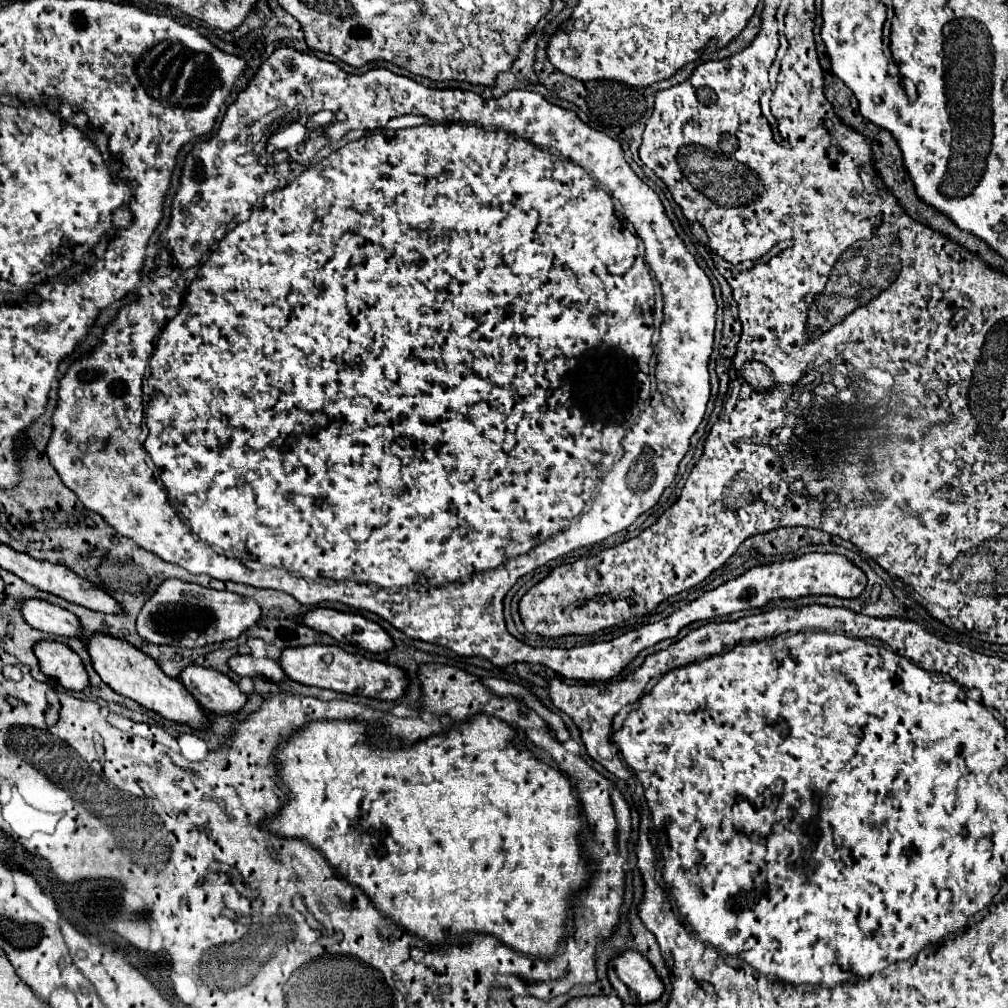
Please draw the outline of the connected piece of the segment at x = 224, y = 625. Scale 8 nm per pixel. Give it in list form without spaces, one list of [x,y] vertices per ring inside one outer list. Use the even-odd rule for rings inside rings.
[[[166,579],[144,603],[136,619],[136,631],[140,637],[156,645],[178,645],[192,649],[210,643],[222,643],[226,639],[236,639],[258,619],[258,603],[248,597],[206,589],[180,579]]]

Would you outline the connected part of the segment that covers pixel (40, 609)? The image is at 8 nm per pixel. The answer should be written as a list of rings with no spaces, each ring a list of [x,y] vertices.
[[[22,599],[18,605],[20,605],[22,617],[30,627],[52,635],[84,639],[82,629],[78,625],[78,617],[74,617],[70,611],[42,599]]]

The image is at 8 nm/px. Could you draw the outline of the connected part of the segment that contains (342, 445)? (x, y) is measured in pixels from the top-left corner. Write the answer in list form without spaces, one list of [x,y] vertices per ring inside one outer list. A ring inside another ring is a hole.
[[[286,47],[276,49],[276,51],[266,59],[266,63],[256,71],[256,75],[248,81],[248,85],[238,93],[238,99],[228,107],[228,111],[226,111],[226,115],[224,115],[224,121],[222,121],[222,125],[220,125],[220,131],[218,131],[214,137],[210,137],[208,141],[196,143],[196,145],[192,147],[192,151],[186,155],[186,161],[184,161],[184,167],[182,167],[182,175],[180,175],[180,187],[178,187],[178,191],[176,191],[176,195],[174,195],[174,199],[172,199],[172,217],[170,217],[170,223],[168,223],[166,231],[162,233],[162,239],[168,241],[166,245],[168,245],[168,249],[170,249],[170,261],[172,261],[172,267],[176,267],[176,273],[182,273],[182,271],[186,271],[186,269],[190,269],[190,267],[200,265],[204,253],[208,253],[208,249],[212,249],[212,247],[216,247],[216,245],[218,245],[218,247],[210,251],[208,261],[198,269],[198,275],[196,275],[196,279],[190,283],[188,293],[186,293],[186,297],[182,299],[182,305],[180,305],[180,311],[178,311],[176,317],[174,317],[174,313],[168,313],[166,301],[162,301],[162,297],[158,297],[158,295],[140,295],[134,303],[124,305],[124,307],[116,313],[116,317],[106,325],[104,335],[100,337],[100,343],[98,343],[88,355],[78,357],[78,359],[74,361],[74,365],[68,367],[68,371],[62,375],[60,387],[58,387],[58,405],[56,405],[56,411],[54,411],[54,415],[52,415],[52,435],[50,441],[48,441],[48,459],[50,459],[52,467],[58,471],[60,479],[64,481],[64,485],[70,487],[70,489],[76,493],[76,497],[84,503],[86,509],[102,515],[102,517],[116,529],[118,535],[126,535],[126,537],[134,539],[142,549],[158,555],[160,559],[164,559],[164,561],[168,561],[168,563],[176,563],[176,565],[188,569],[190,573],[204,573],[204,575],[210,575],[210,577],[220,579],[220,581],[234,581],[234,583],[244,583],[244,585],[250,585],[250,587],[284,591],[284,593],[292,595],[296,601],[300,601],[302,605],[316,605],[316,603],[320,603],[320,601],[340,601],[340,603],[346,603],[346,605],[350,605],[350,607],[354,607],[354,609],[362,609],[362,611],[370,611],[370,613],[380,615],[382,619],[390,621],[396,629],[400,629],[402,633],[406,633],[406,635],[412,637],[412,639],[420,639],[420,641],[428,641],[428,643],[442,645],[442,647],[446,647],[446,649],[456,651],[458,655],[464,655],[464,657],[480,655],[480,657],[486,657],[486,659],[488,659],[490,663],[494,663],[496,667],[506,667],[506,665],[518,663],[518,661],[540,663],[540,665],[546,665],[546,667],[554,669],[554,671],[560,673],[562,677],[578,679],[578,681],[610,681],[610,679],[614,679],[626,665],[630,665],[630,663],[638,657],[638,653],[640,653],[642,649],[652,647],[652,645],[656,645],[658,641],[676,637],[676,635],[680,633],[680,629],[684,629],[686,625],[690,625],[690,623],[694,623],[694,621],[706,621],[706,619],[712,619],[712,617],[732,615],[732,613],[746,611],[746,609],[758,609],[758,607],[764,607],[764,605],[768,605],[770,601],[778,601],[778,599],[800,599],[800,597],[808,597],[808,595],[834,595],[834,597],[842,597],[842,599],[854,599],[854,597],[858,597],[858,595],[862,593],[862,589],[864,589],[864,585],[866,585],[866,575],[864,575],[856,565],[852,565],[846,557],[842,557],[842,555],[832,555],[832,553],[806,553],[806,555],[796,557],[796,559],[790,559],[790,561],[776,561],[776,563],[772,563],[772,565],[752,567],[752,569],[746,571],[744,575],[740,575],[740,577],[736,577],[736,579],[732,579],[732,581],[728,581],[728,583],[724,583],[724,585],[720,585],[720,587],[704,593],[702,597],[698,597],[696,601],[692,601],[692,603],[684,605],[682,609],[674,611],[674,613],[668,615],[666,619],[662,619],[662,621],[658,621],[658,623],[648,623],[648,625],[644,625],[644,627],[640,627],[640,629],[634,629],[634,631],[628,631],[626,635],[622,635],[622,637],[618,637],[618,639],[612,639],[612,641],[602,641],[602,643],[594,643],[594,645],[582,645],[582,647],[574,647],[574,649],[556,649],[556,647],[530,647],[530,645],[518,641],[514,635],[508,633],[506,623],[504,623],[504,613],[502,613],[502,611],[504,611],[504,597],[506,597],[508,589],[510,589],[520,577],[524,577],[524,575],[530,573],[532,569],[536,569],[536,567],[540,567],[540,565],[546,565],[548,561],[558,559],[558,557],[562,557],[562,555],[566,555],[574,549],[594,545],[610,537],[610,535],[626,529],[626,527],[632,525],[642,513],[646,513],[648,509],[652,509],[652,507],[658,503],[658,499],[660,499],[660,495],[664,493],[664,489],[674,481],[676,471],[678,471],[678,463],[684,459],[684,455],[686,455],[686,451],[688,451],[688,447],[690,447],[690,437],[694,435],[696,427],[700,425],[700,421],[702,421],[702,417],[704,417],[704,411],[706,411],[708,397],[710,397],[708,359],[710,359],[710,355],[712,355],[714,315],[716,315],[716,299],[714,299],[712,283],[710,283],[708,275],[698,267],[696,259],[686,251],[682,239],[676,235],[670,219],[666,217],[664,207],[662,207],[662,201],[658,199],[658,195],[632,171],[632,167],[628,167],[620,143],[618,143],[616,139],[608,137],[606,133],[596,131],[596,129],[588,127],[586,123],[582,123],[574,111],[562,109],[562,107],[558,107],[558,105],[548,103],[540,93],[532,93],[532,91],[508,91],[506,95],[502,95],[502,97],[498,97],[498,99],[482,99],[480,95],[476,95],[476,93],[472,93],[472,91],[460,91],[460,89],[430,89],[430,87],[424,87],[424,85],[420,85],[420,83],[416,83],[416,81],[412,81],[412,79],[408,79],[408,77],[394,75],[394,73],[390,73],[388,69],[370,69],[370,71],[366,71],[364,75],[348,75],[348,73],[344,73],[338,65],[334,65],[334,63],[330,63],[330,61],[324,61],[324,59],[318,59],[316,55],[300,53],[300,51],[296,51],[296,49],[286,49]],[[318,109],[330,109],[330,111],[338,117],[336,121],[346,123],[346,131],[350,131],[350,129],[368,129],[368,131],[372,131],[372,133],[366,133],[362,139],[352,141],[352,143],[346,143],[346,145],[340,147],[338,151],[332,151],[330,157],[326,157],[326,159],[322,159],[320,163],[316,163],[316,165],[308,167],[306,171],[302,171],[302,173],[300,173],[292,183],[288,183],[284,189],[278,189],[278,191],[274,191],[274,193],[268,195],[268,189],[274,189],[276,183],[272,181],[274,177],[266,171],[266,167],[262,167],[260,163],[252,163],[252,165],[248,165],[248,167],[242,167],[242,165],[236,163],[236,157],[242,155],[242,153],[252,151],[254,143],[260,141],[264,135],[274,133],[274,131],[286,127],[286,125],[292,123],[292,121],[304,121],[304,117],[310,117],[310,115],[316,113]],[[398,115],[424,115],[424,117],[428,117],[430,121],[434,122],[424,123],[424,125],[418,125],[418,127],[408,127],[408,129],[398,129],[398,131],[384,129],[386,123],[388,123],[388,119],[398,117]],[[552,149],[558,149],[558,151],[560,151],[564,157],[568,157],[568,159],[562,157],[557,150]],[[262,195],[266,195],[264,201],[262,201],[262,205],[256,207],[256,209],[252,211],[252,217],[250,217],[252,205],[254,205],[256,199],[262,197]],[[653,276],[655,279],[658,279],[658,283],[660,283],[660,287],[662,287],[662,295],[664,295],[664,323],[662,323],[662,327],[660,327],[660,341],[656,343],[654,349],[652,349],[652,333],[654,333],[654,327],[652,327],[652,323],[654,323]],[[158,333],[160,333],[160,339],[158,339],[156,351],[154,351],[154,337],[158,337]],[[654,351],[656,351],[654,377],[656,377],[658,393],[654,395],[654,401],[650,401],[650,409],[646,409],[646,413],[642,413],[642,417],[638,417],[640,411],[642,411],[642,407],[644,407],[644,403],[646,403],[646,399],[648,399],[648,395],[650,395],[652,355],[654,355]],[[148,361],[150,361],[152,377],[148,377],[150,393],[148,393],[148,405],[146,405],[146,415],[144,415],[144,407],[142,407],[142,379],[144,379]],[[228,407],[230,407],[230,441],[228,441],[228,437],[218,437],[218,435],[224,435],[224,433],[220,433],[220,431],[222,431],[220,427],[222,427],[222,413],[224,413]],[[144,417],[146,417],[146,425],[148,425],[148,437],[146,437],[146,443],[144,443],[144,447],[142,447],[142,445],[138,443],[138,435],[142,435],[142,419],[144,419]],[[144,449],[150,453],[154,465],[160,469],[160,481],[162,481],[168,497],[166,497],[164,489],[156,483],[152,469],[148,469],[148,465],[146,465],[146,461],[144,461],[144,457],[146,457],[146,451],[144,451]],[[552,459],[566,459],[566,475],[562,475],[562,473],[560,473],[560,475],[550,475],[550,473],[552,473]],[[176,511],[178,511],[180,515],[184,515],[184,519],[188,521],[192,533],[196,533],[196,535],[200,537],[200,541],[190,533],[188,525],[182,523],[182,519],[178,517]],[[246,543],[248,543],[248,553],[252,555],[252,559],[256,559],[256,561],[262,563],[262,565],[270,565],[270,569],[252,571],[252,569],[248,569],[246,565],[242,565],[238,559],[222,557],[222,555],[218,555],[216,551],[212,551],[212,547],[210,547],[210,545],[216,545],[216,547],[220,547],[220,549],[224,549],[224,551],[230,551],[234,557],[240,557],[240,555],[246,555]],[[472,573],[478,573],[478,575],[474,575],[474,581],[458,581],[458,579],[462,579],[462,577],[466,577],[466,575],[472,575]],[[302,577],[306,577],[306,579],[332,579],[332,581],[340,581],[340,583],[320,585],[320,583],[314,583],[314,581],[306,581],[306,579],[302,579]],[[414,583],[434,585],[434,587],[428,587],[428,589],[424,589],[424,591],[408,589],[408,585],[414,585]],[[388,587],[404,587],[404,589],[400,589],[400,591],[396,591],[396,593],[388,593],[388,591],[386,591]]]

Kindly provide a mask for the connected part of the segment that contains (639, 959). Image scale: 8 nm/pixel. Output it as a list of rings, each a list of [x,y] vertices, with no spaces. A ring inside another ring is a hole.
[[[626,951],[610,961],[608,979],[622,1003],[646,1005],[658,1001],[664,993],[664,983],[650,965],[650,961],[636,953]]]

